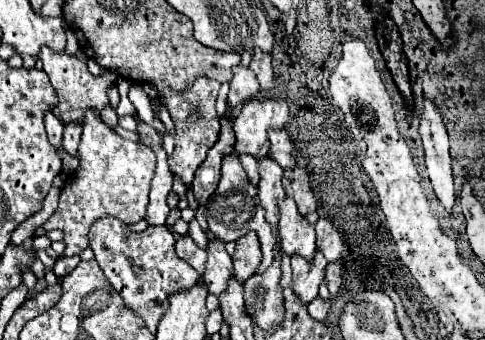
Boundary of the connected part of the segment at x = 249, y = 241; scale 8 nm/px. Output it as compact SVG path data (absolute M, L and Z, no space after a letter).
M247 233L245 237L237 239L237 249L233 253L233 265L235 265L235 279L239 283L245 283L259 267L261 263L261 245L255 233Z

